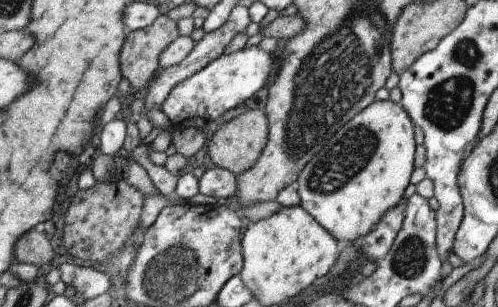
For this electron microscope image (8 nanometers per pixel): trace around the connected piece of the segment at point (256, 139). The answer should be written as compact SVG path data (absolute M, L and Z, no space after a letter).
M244 109L243 113L228 119L211 134L206 149L215 166L236 174L248 169L258 157L267 140L267 121L262 110Z

